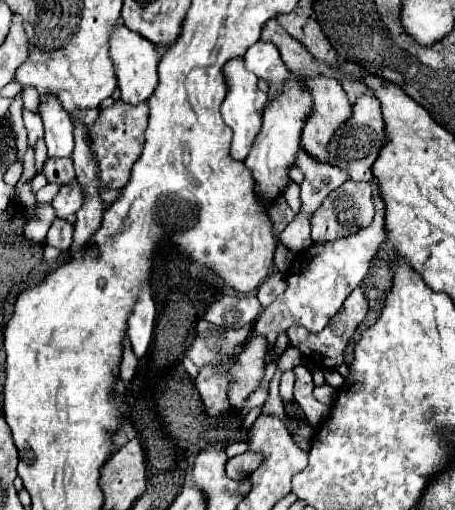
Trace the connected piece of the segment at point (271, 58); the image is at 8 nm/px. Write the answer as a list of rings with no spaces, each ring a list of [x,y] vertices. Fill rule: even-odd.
[[[265,40],[255,42],[247,50],[245,66],[247,66],[247,70],[255,72],[259,78],[265,78],[269,82],[269,88],[271,88],[269,94],[271,96],[281,92],[279,86],[281,86],[283,78],[287,78],[287,74],[289,74],[287,66],[281,60],[279,50],[271,42],[265,42]]]

